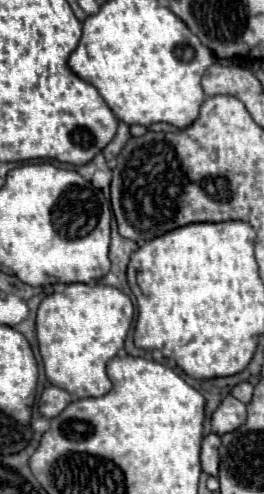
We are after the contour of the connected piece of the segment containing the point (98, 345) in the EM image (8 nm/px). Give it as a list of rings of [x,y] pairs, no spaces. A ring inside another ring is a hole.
[[[68,284],[62,294],[46,296],[36,312],[36,336],[40,346],[40,356],[44,362],[44,372],[50,384],[64,388],[74,398],[88,398],[88,396],[104,396],[112,382],[106,376],[106,362],[118,354],[124,346],[126,334],[130,330],[134,316],[134,306],[126,294],[112,286],[102,284]]]

